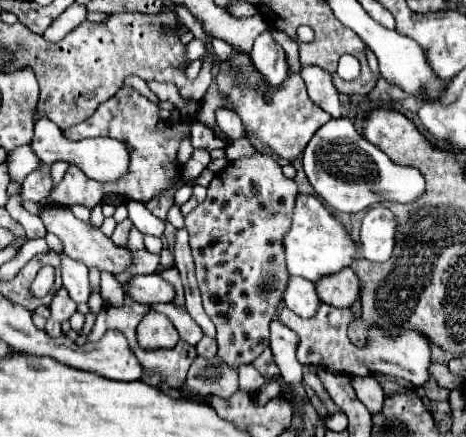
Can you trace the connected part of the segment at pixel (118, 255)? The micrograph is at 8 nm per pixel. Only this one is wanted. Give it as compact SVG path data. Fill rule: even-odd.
M49 204L41 214L39 218L43 220L47 232L55 234L61 242L63 242L63 250L69 258L73 260L79 260L83 262L87 268L95 266L99 270L107 270L111 274L119 274L123 270L123 266L129 266L131 264L131 252L127 248L119 248L113 244L111 238L107 238L101 230L93 228L91 224L87 222L81 222L79 218L75 218L71 214L71 210L67 206L59 206L59 204Z

